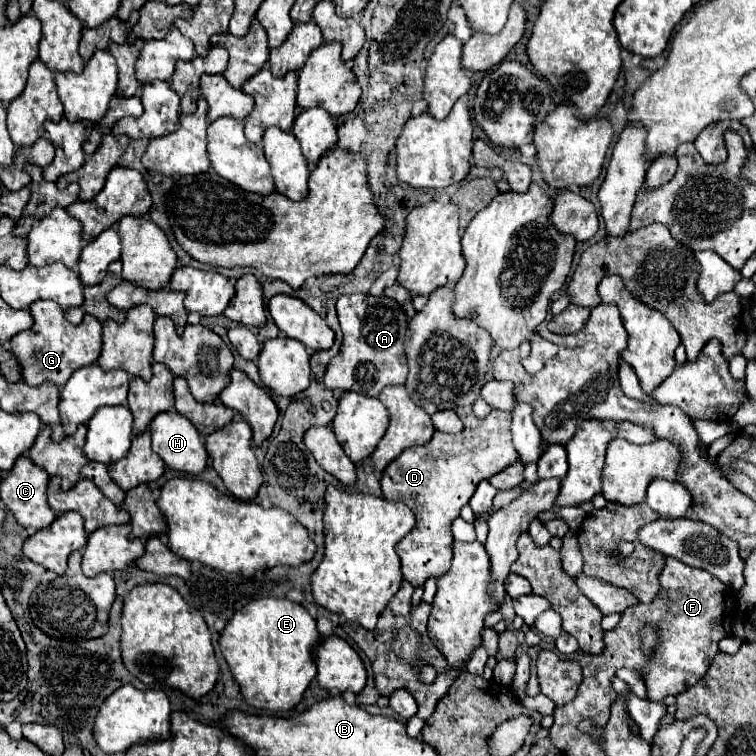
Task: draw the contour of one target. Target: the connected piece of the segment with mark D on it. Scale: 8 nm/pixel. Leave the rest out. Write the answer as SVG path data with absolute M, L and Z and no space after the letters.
M457 409L465 429L461 437L435 431L431 441L421 447L409 447L393 459L381 477L381 491L387 499L397 499L409 505L417 517L415 527L397 543L403 579L423 585L429 577L441 577L451 567L451 523L459 517L463 505L473 497L479 481L489 479L519 459L513 447L510 431L511 417L505 411L493 409L485 419L473 415L471 409Z

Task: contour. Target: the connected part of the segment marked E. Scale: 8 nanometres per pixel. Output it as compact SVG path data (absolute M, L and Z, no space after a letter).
M263 597L251 601L231 617L219 645L245 701L257 709L277 713L293 709L315 679L317 665L313 661L313 649L319 641L317 621L303 605L287 597Z

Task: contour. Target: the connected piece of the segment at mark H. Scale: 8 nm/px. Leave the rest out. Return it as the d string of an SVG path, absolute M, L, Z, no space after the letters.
M177 411L159 413L149 425L153 451L167 467L189 475L199 475L207 467L209 453L191 421Z

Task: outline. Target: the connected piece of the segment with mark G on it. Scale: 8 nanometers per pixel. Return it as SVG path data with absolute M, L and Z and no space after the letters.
M37 301L29 307L35 323L31 329L17 333L11 339L11 351L19 359L23 381L29 385L41 385L43 381L53 381L57 387L63 387L71 373L79 367L91 365L101 355L101 341L103 341L103 327L99 319L93 315L85 315L81 325L71 325L65 319L63 307L53 301Z

